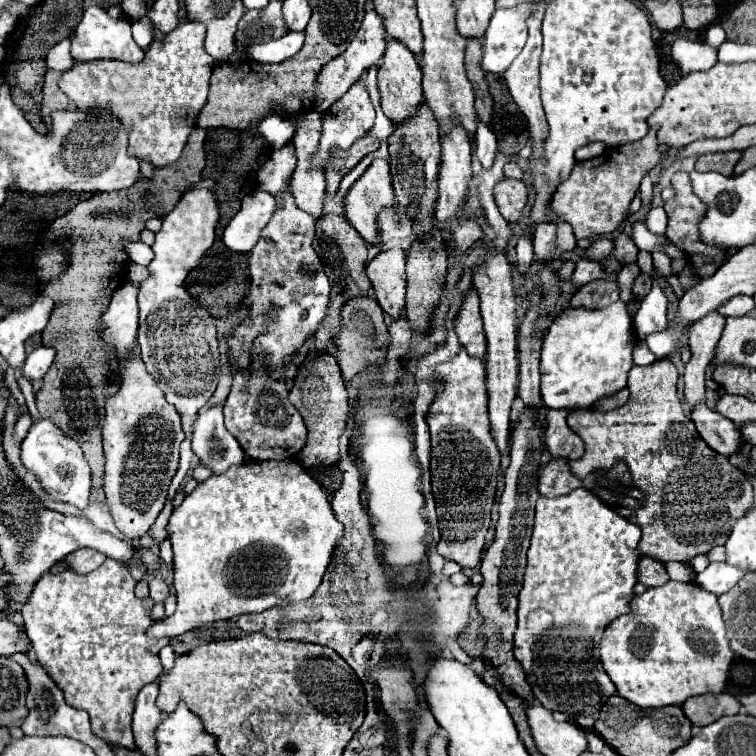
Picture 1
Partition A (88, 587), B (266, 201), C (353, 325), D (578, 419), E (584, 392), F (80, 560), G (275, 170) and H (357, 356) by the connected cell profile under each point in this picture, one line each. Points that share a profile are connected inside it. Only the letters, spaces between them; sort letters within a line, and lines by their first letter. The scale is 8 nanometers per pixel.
A
B
C H
D
E
F
G

